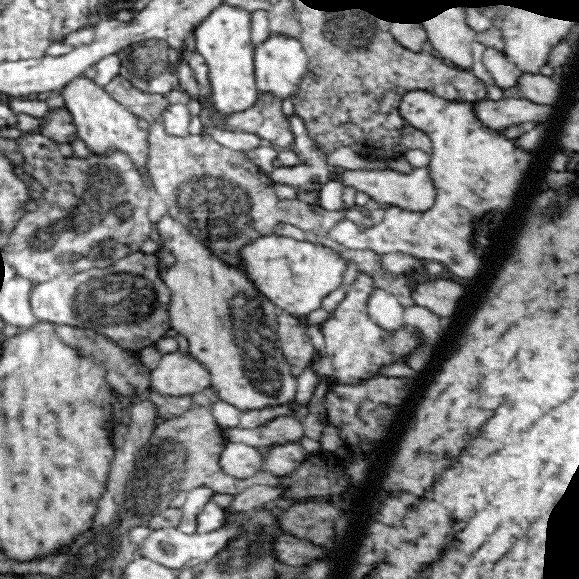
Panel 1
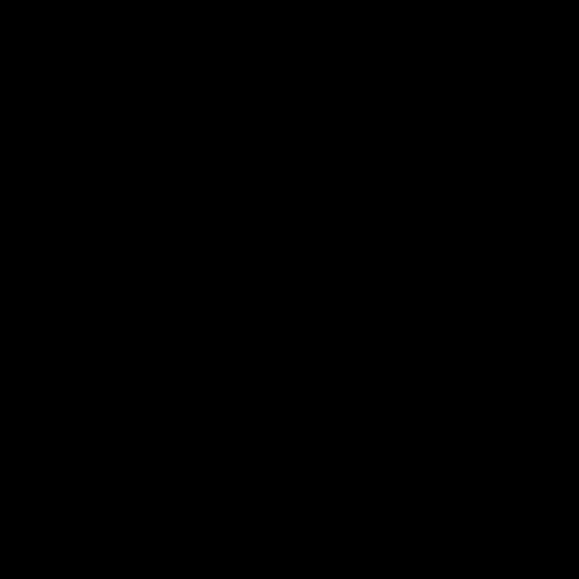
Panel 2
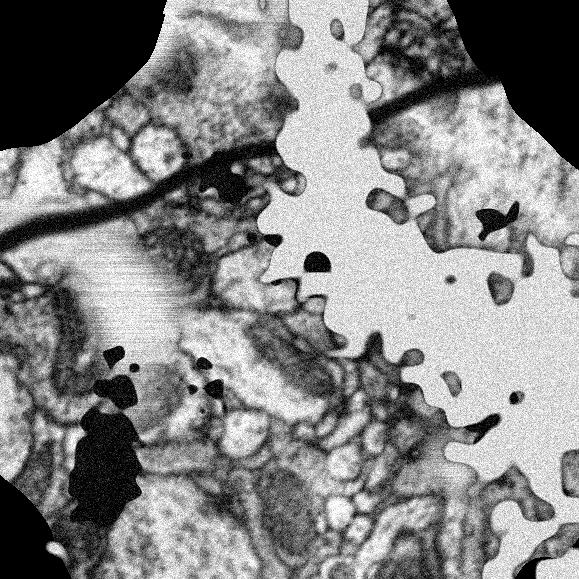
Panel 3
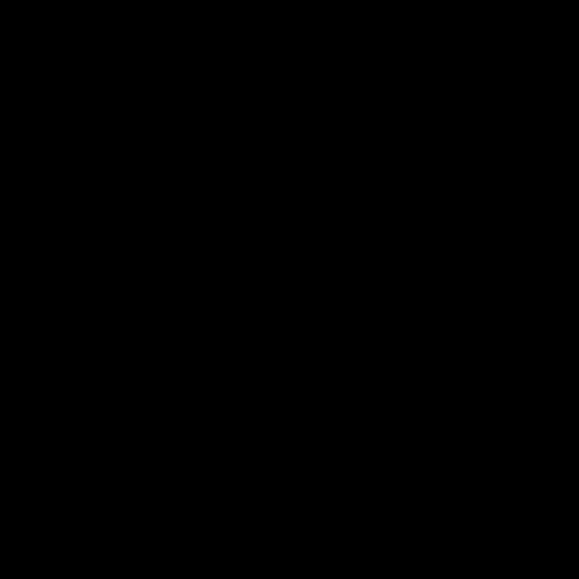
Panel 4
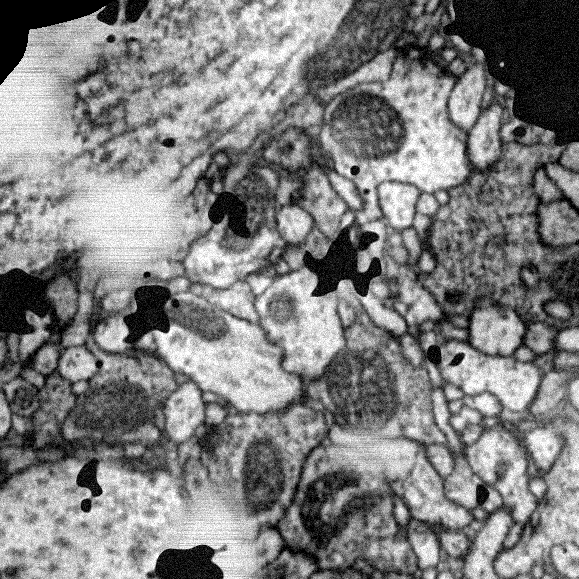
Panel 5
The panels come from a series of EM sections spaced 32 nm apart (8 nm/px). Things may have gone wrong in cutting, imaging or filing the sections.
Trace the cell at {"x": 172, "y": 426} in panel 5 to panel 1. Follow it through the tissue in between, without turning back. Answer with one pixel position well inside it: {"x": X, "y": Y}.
{"x": 177, "y": 374}

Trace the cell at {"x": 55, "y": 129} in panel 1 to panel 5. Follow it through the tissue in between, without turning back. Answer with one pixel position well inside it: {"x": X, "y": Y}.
{"x": 453, "y": 543}

